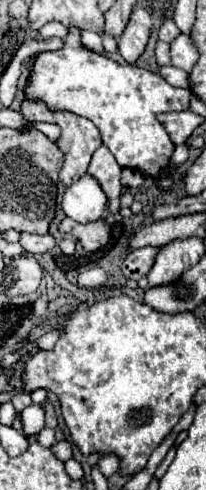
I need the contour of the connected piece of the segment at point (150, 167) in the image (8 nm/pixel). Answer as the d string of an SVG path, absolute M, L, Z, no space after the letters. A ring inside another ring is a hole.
M71 29L63 49L35 57L25 87L25 99L43 101L51 111L71 111L91 119L117 163L139 169L145 177L157 177L175 149L155 113L185 111L189 109L189 97L187 89L171 87L157 73L135 65L119 65L105 55L83 49L77 29Z

